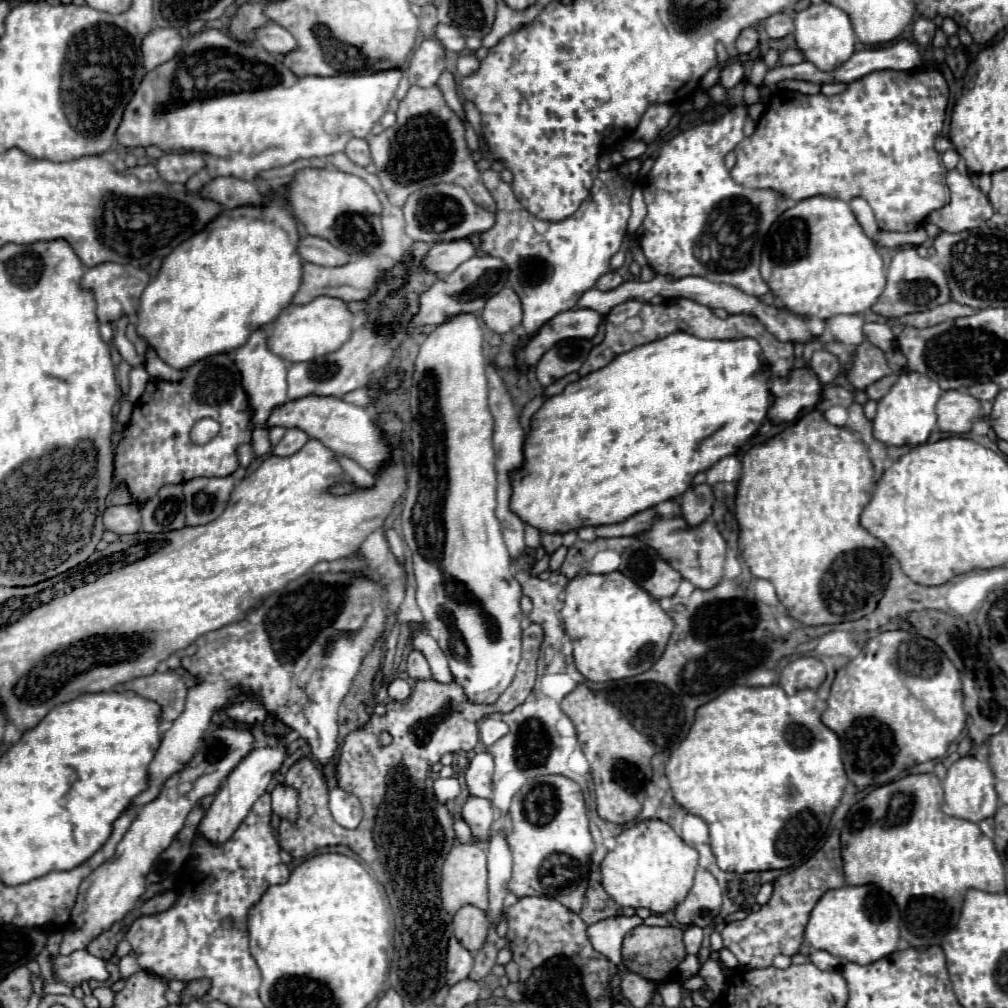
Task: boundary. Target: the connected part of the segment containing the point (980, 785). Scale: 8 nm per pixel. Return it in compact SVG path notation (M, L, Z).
M964 756L956 760L942 782L944 786L944 804L942 810L948 816L970 820L970 822L982 822L998 810L998 794L994 790L994 774L988 766L988 762L980 762L974 756Z

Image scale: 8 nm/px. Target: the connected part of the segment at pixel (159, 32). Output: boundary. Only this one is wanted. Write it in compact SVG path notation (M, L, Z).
M154 28L142 40L142 56L144 56L144 70L150 72L156 66L164 64L166 60L174 58L182 46L180 32L176 28Z

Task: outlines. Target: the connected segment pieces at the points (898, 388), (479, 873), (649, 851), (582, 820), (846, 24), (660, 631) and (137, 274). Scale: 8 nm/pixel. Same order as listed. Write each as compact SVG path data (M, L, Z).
M902 372L898 382L890 392L878 402L878 412L874 418L874 438L886 446L918 446L924 444L930 432L936 428L936 402L942 396L940 386L928 376L918 376L918 372Z
M466 842L466 844L454 844L450 854L444 860L442 866L442 882L440 882L440 898L446 908L446 912L454 914L460 906L474 904L480 910L488 910L488 886L486 886L488 870L486 870L486 852L480 844Z
M660 820L640 822L616 836L616 848L600 864L604 890L620 904L648 908L652 914L674 910L690 892L698 868L698 852Z
M540 776L524 784L524 788L512 798L512 810L508 812L512 818L512 832L506 834L506 842L510 846L514 868L508 888L518 896L550 896L574 912L580 912L584 892L588 886L588 866L590 854L594 850L594 842L588 830L588 816L582 798L580 786L564 776Z
M828 2L812 4L810 8L796 14L794 24L796 24L796 44L800 52L808 62L812 62L822 72L832 72L834 68L838 68L838 64L844 64L856 50L854 48L856 36L852 30L852 22L848 14L834 4Z
M620 572L576 576L566 586L562 622L572 636L574 664L592 682L630 678L646 672L664 652L674 622L644 588Z
M106 262L106 264L98 264L94 268L88 268L86 274L80 280L80 286L84 290L92 290L94 292L94 298L96 298L96 304L98 304L98 308L96 308L98 320L100 322L114 322L122 314L126 314L130 318L136 316L140 294L144 292L148 282L150 282L150 276L142 268L134 268L130 264L122 266L122 264Z

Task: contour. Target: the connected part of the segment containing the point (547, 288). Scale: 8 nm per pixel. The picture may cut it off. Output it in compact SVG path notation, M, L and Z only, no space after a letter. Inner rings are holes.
M630 160L618 168L600 172L576 214L560 222L534 218L524 206L520 206L510 184L506 184L496 170L486 170L482 174L488 192L498 204L496 224L482 234L482 250L490 256L502 258L510 268L508 286L516 290L522 300L522 326L530 336L558 312L574 308L578 298L610 270L610 258L620 250L626 236L630 196L640 166L640 160Z

